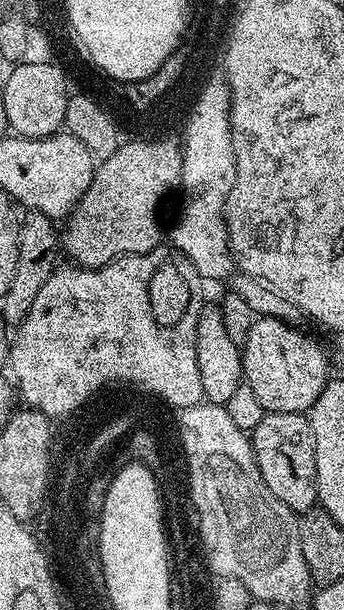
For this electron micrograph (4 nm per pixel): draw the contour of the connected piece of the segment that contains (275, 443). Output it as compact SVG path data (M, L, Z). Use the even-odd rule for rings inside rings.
M266 413L263 423L251 434L255 459L263 475L263 483L271 487L271 495L300 515L314 508L317 500L317 476L315 475L315 443L305 413Z

